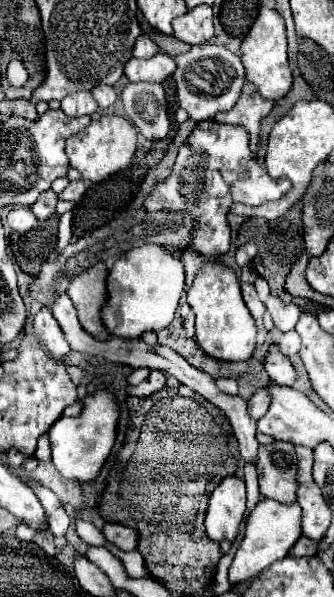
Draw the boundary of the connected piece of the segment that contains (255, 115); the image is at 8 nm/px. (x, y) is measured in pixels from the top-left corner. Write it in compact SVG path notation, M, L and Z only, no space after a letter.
M244 82L242 86L242 94L238 98L238 102L228 110L228 112L218 112L214 116L216 122L222 124L240 124L246 126L246 130L250 130L250 140L258 142L258 132L260 132L260 120L272 110L274 102L262 98L252 82Z

